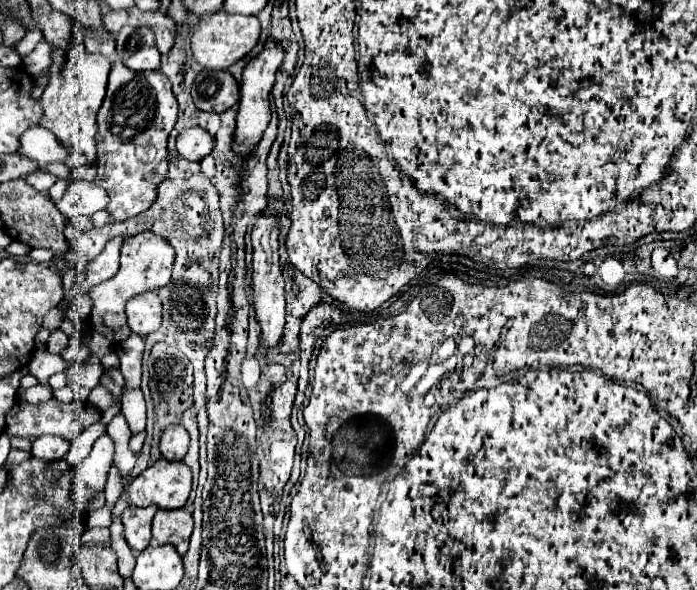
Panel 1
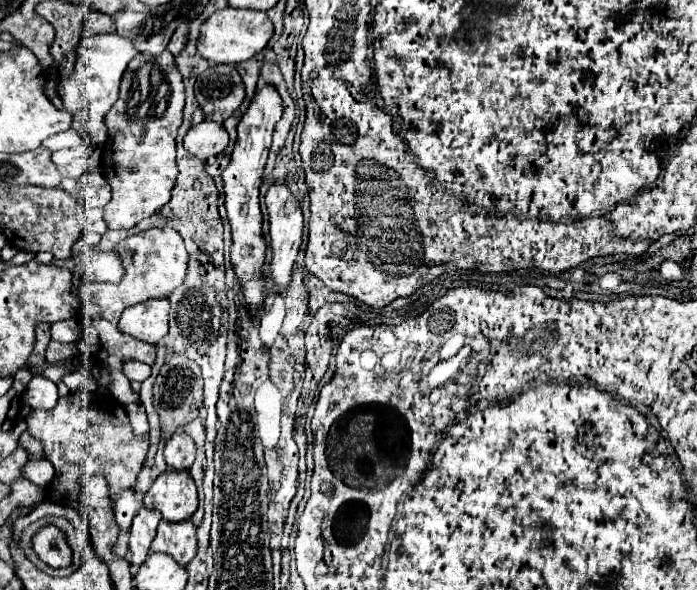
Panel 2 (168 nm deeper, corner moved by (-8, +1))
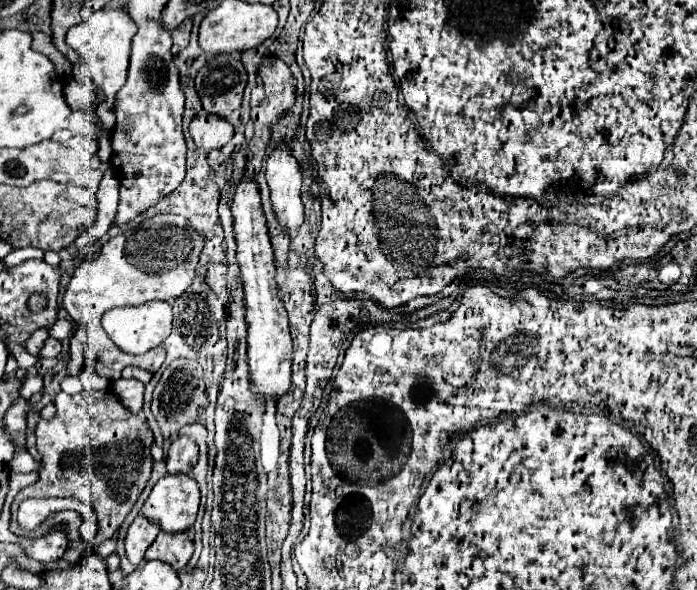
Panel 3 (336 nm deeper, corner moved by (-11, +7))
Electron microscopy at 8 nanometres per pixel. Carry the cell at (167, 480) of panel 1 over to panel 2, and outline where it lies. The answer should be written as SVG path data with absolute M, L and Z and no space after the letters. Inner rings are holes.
M166 470L144 496L144 508L158 510L166 522L188 520L198 508L198 494L190 472Z

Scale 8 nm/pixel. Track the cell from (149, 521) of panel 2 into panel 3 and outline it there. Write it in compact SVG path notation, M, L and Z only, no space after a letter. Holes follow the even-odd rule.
M141 514L133 520L133 524L127 530L125 536L125 550L127 550L127 558L133 566L141 564L145 558L145 550L149 548L149 544L155 540L159 532L159 524L151 524L151 520L143 518Z

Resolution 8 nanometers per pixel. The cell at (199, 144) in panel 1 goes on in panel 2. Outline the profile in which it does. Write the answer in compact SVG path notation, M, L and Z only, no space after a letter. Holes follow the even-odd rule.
M204 120L188 130L184 136L184 148L198 156L198 158L210 158L220 152L224 152L228 146L228 132L222 124L216 124L212 120Z

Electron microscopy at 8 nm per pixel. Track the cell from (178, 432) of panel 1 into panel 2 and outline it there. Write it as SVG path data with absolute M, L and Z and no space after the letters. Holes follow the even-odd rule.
M178 430L166 442L164 458L166 458L168 468L172 468L172 470L190 470L190 466L194 464L194 458L196 458L194 440L186 432Z

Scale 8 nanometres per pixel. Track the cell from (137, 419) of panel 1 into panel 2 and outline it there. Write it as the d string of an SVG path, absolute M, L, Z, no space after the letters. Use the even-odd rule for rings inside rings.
M150 228L138 234L132 234L124 240L120 240L112 252L120 254L124 276L120 282L84 282L76 296L80 302L80 314L78 322L82 326L80 340L76 342L80 352L86 352L84 356L94 358L100 366L104 366L110 372L110 394L122 402L139 402L139 394L131 389L129 380L122 372L122 364L128 360L140 360L144 364L154 364L156 360L156 346L148 346L144 342L136 342L134 338L128 338L126 334L120 334L118 330L118 318L120 314L134 304L152 300L152 298L168 298L186 278L188 268L188 252L184 248L184 242L180 234L174 228ZM98 352L106 352L106 356L98 356Z

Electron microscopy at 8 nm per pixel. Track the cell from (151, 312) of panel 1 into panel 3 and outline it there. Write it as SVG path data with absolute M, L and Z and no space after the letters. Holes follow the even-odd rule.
M163 300L145 302L135 308L115 308L103 316L103 328L107 336L123 348L127 354L143 354L155 346L159 346L171 332L171 304Z

